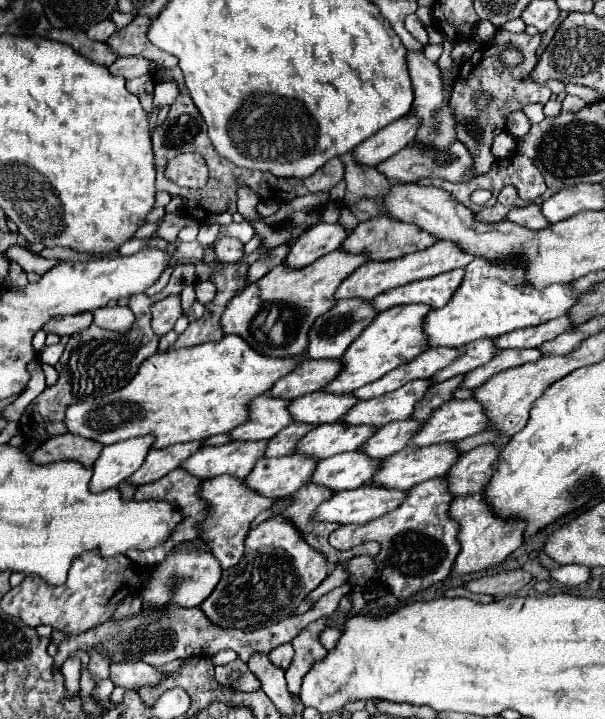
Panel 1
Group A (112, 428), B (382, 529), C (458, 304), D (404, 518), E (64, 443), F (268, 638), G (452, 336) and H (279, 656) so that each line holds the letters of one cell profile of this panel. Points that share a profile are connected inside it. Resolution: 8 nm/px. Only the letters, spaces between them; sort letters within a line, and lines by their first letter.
A
B D
C G
E
F
H

